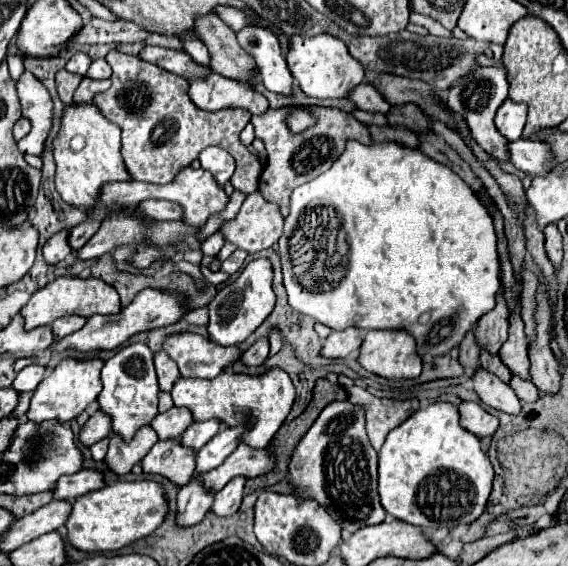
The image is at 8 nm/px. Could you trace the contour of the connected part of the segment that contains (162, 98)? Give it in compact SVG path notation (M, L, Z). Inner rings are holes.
M110 50L106 60L112 66L112 86L96 94L94 104L110 122L122 128L122 158L132 180L168 184L168 180L172 180L180 168L192 164L204 148L220 146L236 160L234 188L246 194L258 190L262 164L240 142L240 132L252 118L250 112L226 108L210 114L188 98L186 78L120 50Z

